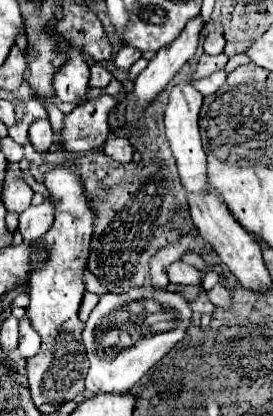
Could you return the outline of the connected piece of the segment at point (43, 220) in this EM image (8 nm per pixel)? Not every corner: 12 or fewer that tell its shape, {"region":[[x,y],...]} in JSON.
{"region":[[50,203],[30,205],[18,221],[26,243],[48,231],[54,217]]}

